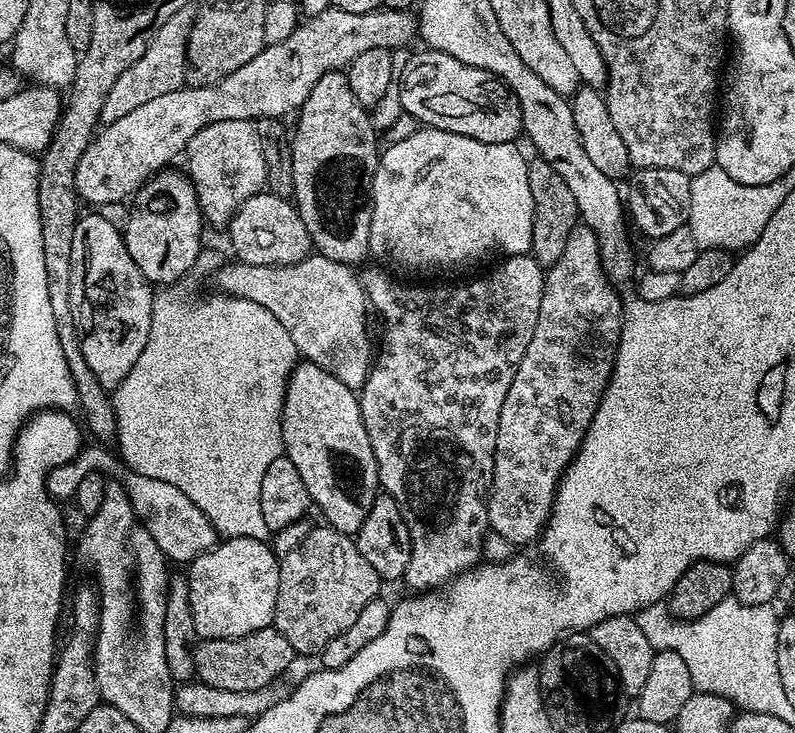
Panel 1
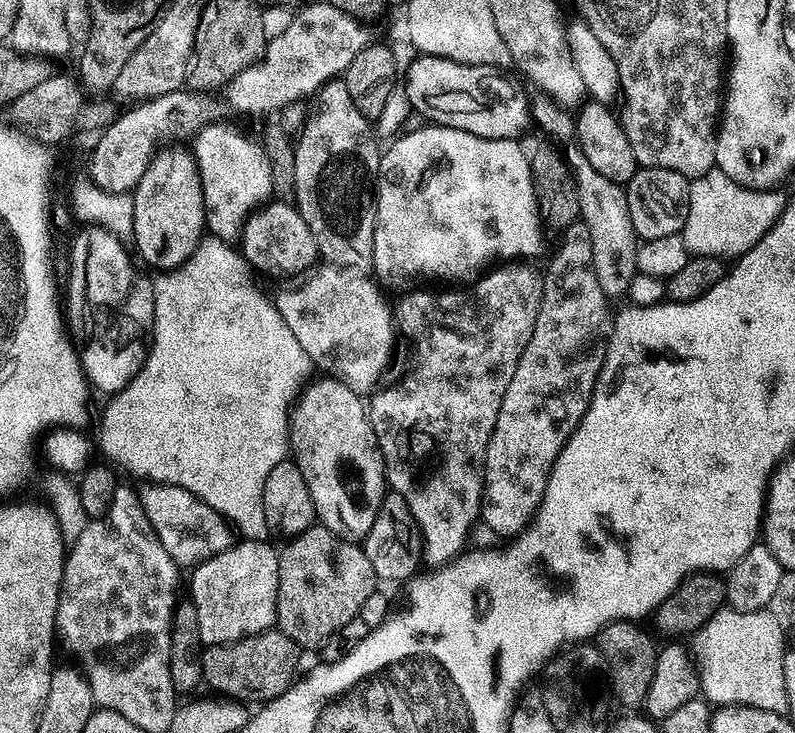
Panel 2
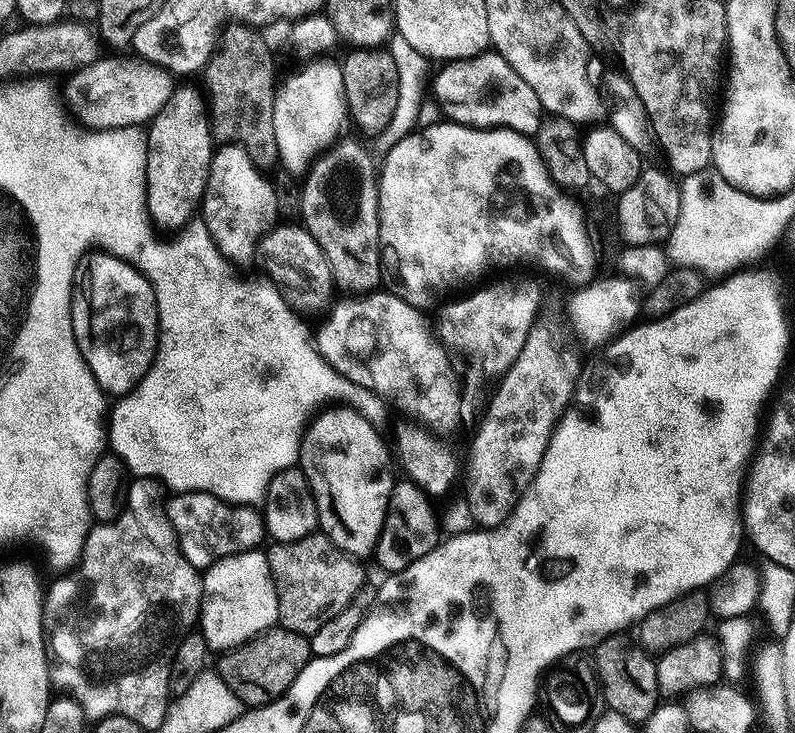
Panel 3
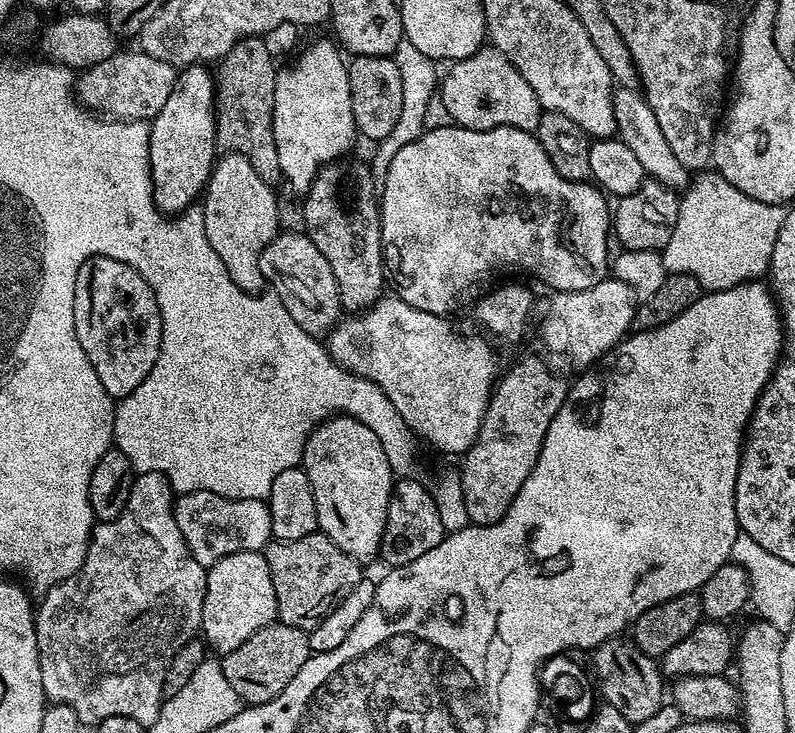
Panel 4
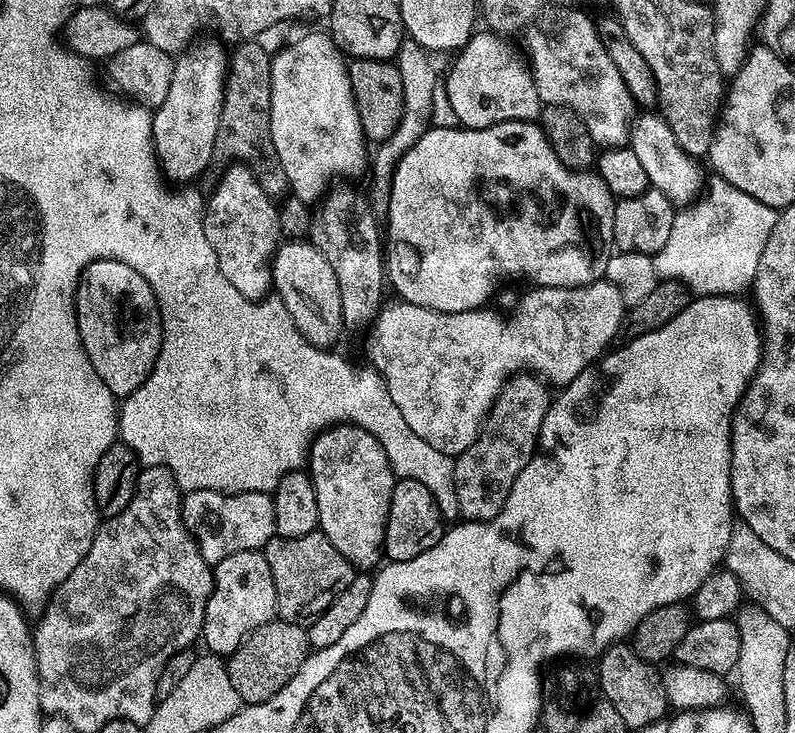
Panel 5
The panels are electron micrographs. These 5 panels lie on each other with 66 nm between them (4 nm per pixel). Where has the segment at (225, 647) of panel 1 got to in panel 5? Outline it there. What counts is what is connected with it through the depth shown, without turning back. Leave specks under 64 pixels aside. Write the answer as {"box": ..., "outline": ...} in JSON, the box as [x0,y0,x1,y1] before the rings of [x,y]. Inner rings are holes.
{"box":[227,618,310,705],"outline":[[[273,618],[266,626],[258,626],[258,630],[249,634],[242,646],[238,646],[238,650],[234,650],[231,656],[227,657],[230,683],[234,690],[238,690],[245,705],[261,704],[274,698],[274,694],[278,694],[278,690],[282,690],[282,686],[286,686],[286,682],[290,682],[294,674],[298,674],[308,655],[310,649],[307,627],[303,623],[295,624]]]}

